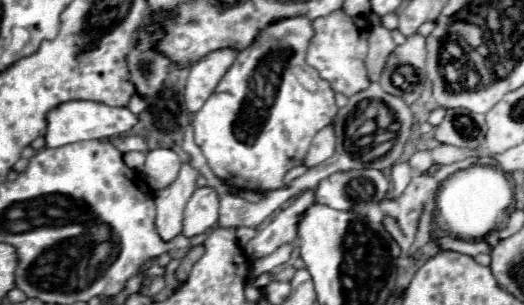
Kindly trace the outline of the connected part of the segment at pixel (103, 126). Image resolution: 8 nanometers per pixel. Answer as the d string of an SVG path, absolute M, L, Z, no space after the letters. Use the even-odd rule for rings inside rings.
M70 100L60 106L56 106L48 114L48 132L46 132L46 148L58 148L80 140L98 140L98 138L110 138L128 132L138 122L138 116L134 116L128 108L112 108L102 102L92 100Z

